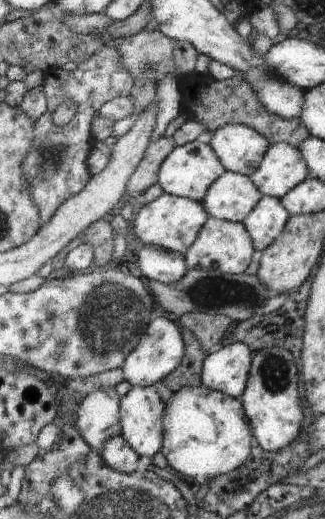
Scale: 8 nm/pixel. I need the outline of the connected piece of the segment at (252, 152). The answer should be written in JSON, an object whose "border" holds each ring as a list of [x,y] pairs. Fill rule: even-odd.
{"border":[[[231,123],[218,128],[206,141],[227,171],[250,177],[259,166],[269,141],[254,128]]]}

